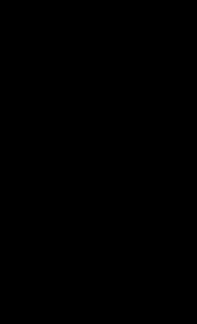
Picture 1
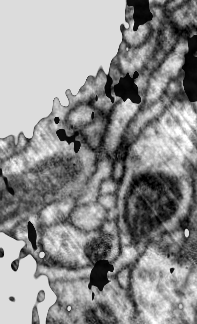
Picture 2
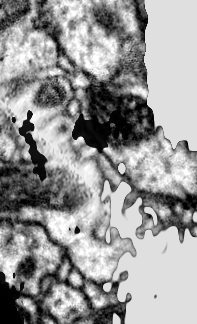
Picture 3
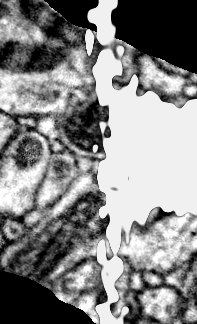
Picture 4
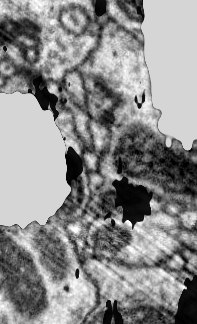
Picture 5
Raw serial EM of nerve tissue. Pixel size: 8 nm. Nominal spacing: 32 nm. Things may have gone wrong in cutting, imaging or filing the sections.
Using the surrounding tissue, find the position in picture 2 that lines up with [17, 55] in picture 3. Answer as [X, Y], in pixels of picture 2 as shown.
[82, 298]

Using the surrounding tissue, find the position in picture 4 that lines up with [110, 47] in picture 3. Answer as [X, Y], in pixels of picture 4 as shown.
[45, 77]

